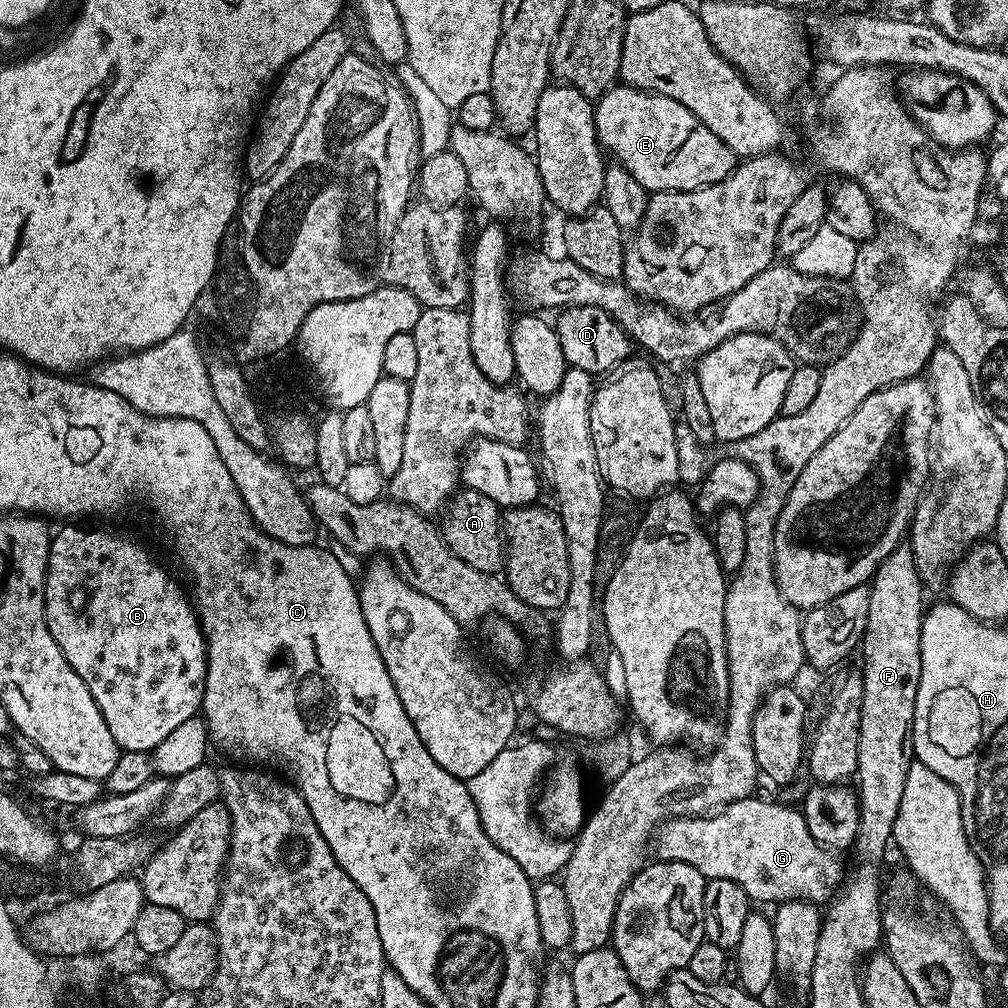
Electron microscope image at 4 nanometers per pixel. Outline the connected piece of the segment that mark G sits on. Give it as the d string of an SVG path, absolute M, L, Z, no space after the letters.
M756 799L739 800L711 814L678 816L665 820L654 836L654 848L656 844L657 852L655 855L661 860L686 862L694 866L704 875L705 881L738 882L738 886L746 890L748 899L752 902L765 900L769 906L775 906L786 900L809 900L811 904L820 906L831 901L837 895L846 876L846 868L840 865L840 860L836 857L839 855L835 851L823 848L812 837L804 821L803 811L787 803L775 804L772 800Z

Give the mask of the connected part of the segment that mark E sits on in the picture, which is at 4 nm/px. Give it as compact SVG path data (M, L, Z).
M613 86L595 101L594 107L596 110L596 137L600 140L601 149L603 149L615 163L621 164L626 170L630 170L630 174L634 174L634 178L638 178L638 182L650 194L653 192L689 192L690 190L705 188L711 184L722 182L737 166L738 157L730 150L730 146L726 146L726 142L722 142L722 138L718 138L718 134L710 131L694 113L686 110L686 106L674 102L674 98L659 96L656 92L644 92L641 88Z

